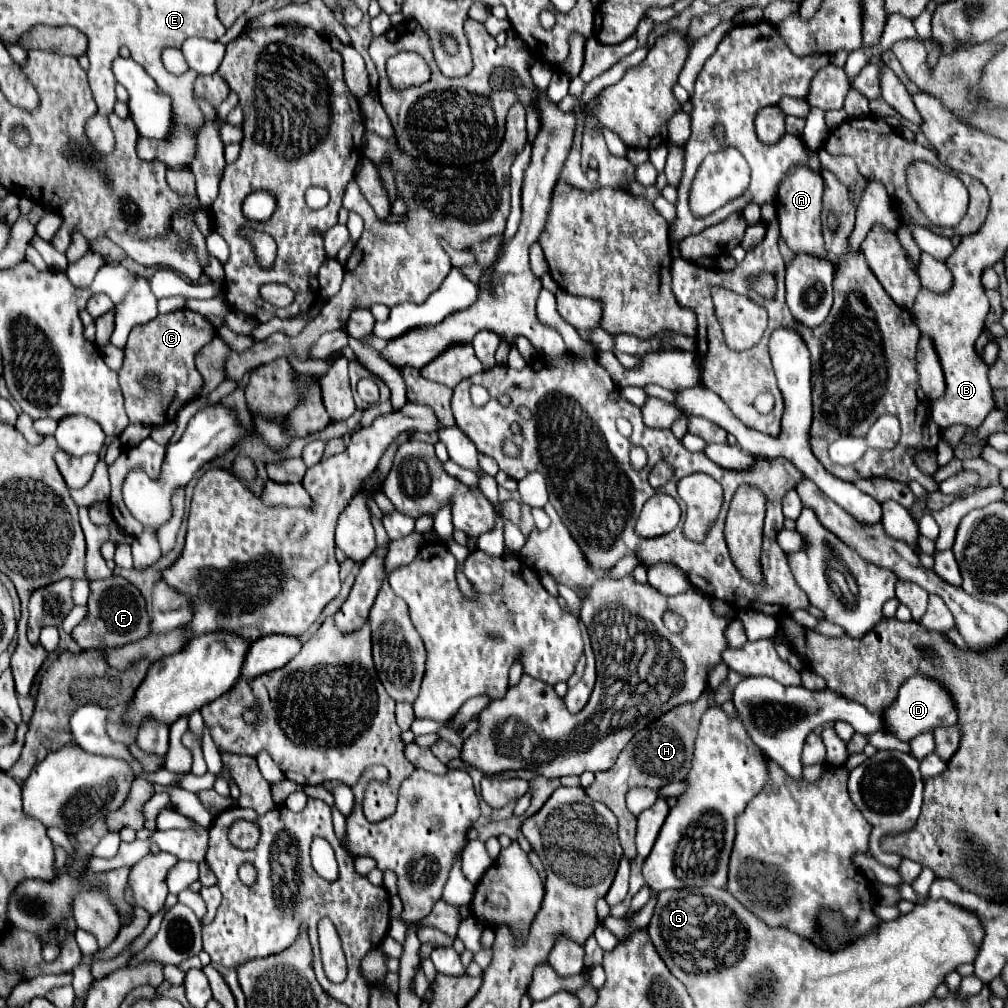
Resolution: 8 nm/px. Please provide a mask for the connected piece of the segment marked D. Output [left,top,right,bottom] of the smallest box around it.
[882,675,956,741]

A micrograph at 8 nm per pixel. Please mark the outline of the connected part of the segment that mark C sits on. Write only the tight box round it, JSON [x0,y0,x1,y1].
[118,309,216,427]

